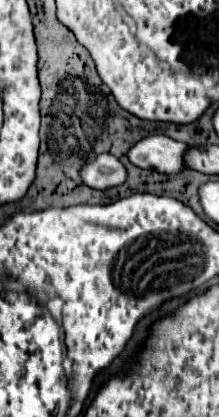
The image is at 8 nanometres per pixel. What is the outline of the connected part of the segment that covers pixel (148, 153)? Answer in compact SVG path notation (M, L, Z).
M152 135L136 143L128 151L128 159L140 169L154 169L158 173L184 171L184 155L188 151L186 143L174 141L166 135Z

